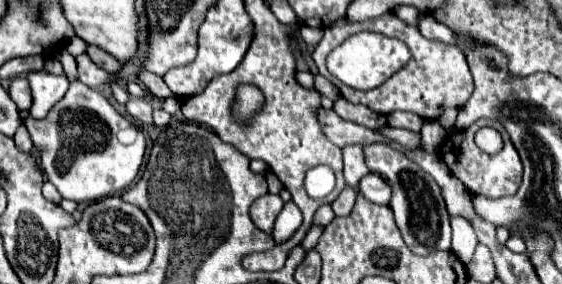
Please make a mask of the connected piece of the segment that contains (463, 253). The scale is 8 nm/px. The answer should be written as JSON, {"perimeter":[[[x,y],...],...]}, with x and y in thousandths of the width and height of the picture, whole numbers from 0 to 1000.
{"perimeter":[[[802,768],[802,803],[806,803],[806,845],[802,845],[802,887],[824,923],[835,930],[842,908],[849,870],[849,831],[838,782],[827,768]]]}

